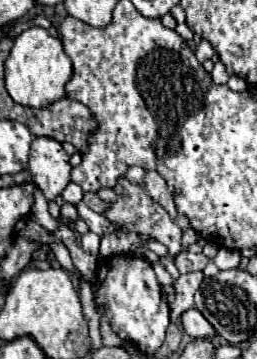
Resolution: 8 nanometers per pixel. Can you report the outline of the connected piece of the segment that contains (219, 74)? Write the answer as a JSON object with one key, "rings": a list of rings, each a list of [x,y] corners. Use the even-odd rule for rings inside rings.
{"rings":[[[221,61],[215,63],[215,67],[213,67],[213,71],[211,71],[211,77],[213,77],[213,81],[215,81],[217,85],[225,85],[225,83],[229,81],[229,73],[227,73],[227,69],[225,69],[225,65],[223,65]]]}

